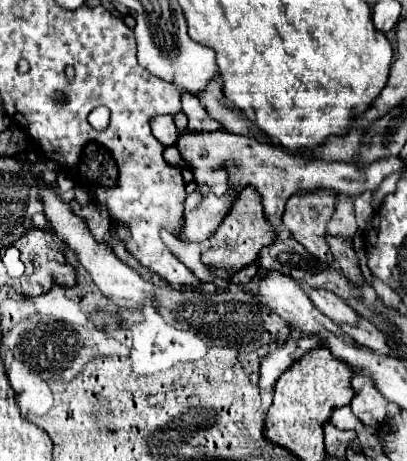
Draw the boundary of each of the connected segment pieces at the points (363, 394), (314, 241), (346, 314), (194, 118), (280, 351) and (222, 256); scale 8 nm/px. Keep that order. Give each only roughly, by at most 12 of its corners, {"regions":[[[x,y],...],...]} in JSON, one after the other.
{"regions":[[[353,375],[353,415],[367,427],[387,419],[389,401],[371,379]],[[335,193],[293,195],[283,225],[293,239],[327,265],[325,239]],[[311,289],[313,305],[331,321],[359,325],[361,317],[325,289]],[[181,93],[191,131],[223,129],[193,93]],[[317,337],[275,347],[259,369],[259,391],[275,385],[285,369],[321,345]],[[243,189],[201,253],[233,277],[257,261],[275,233],[261,197]]]}

